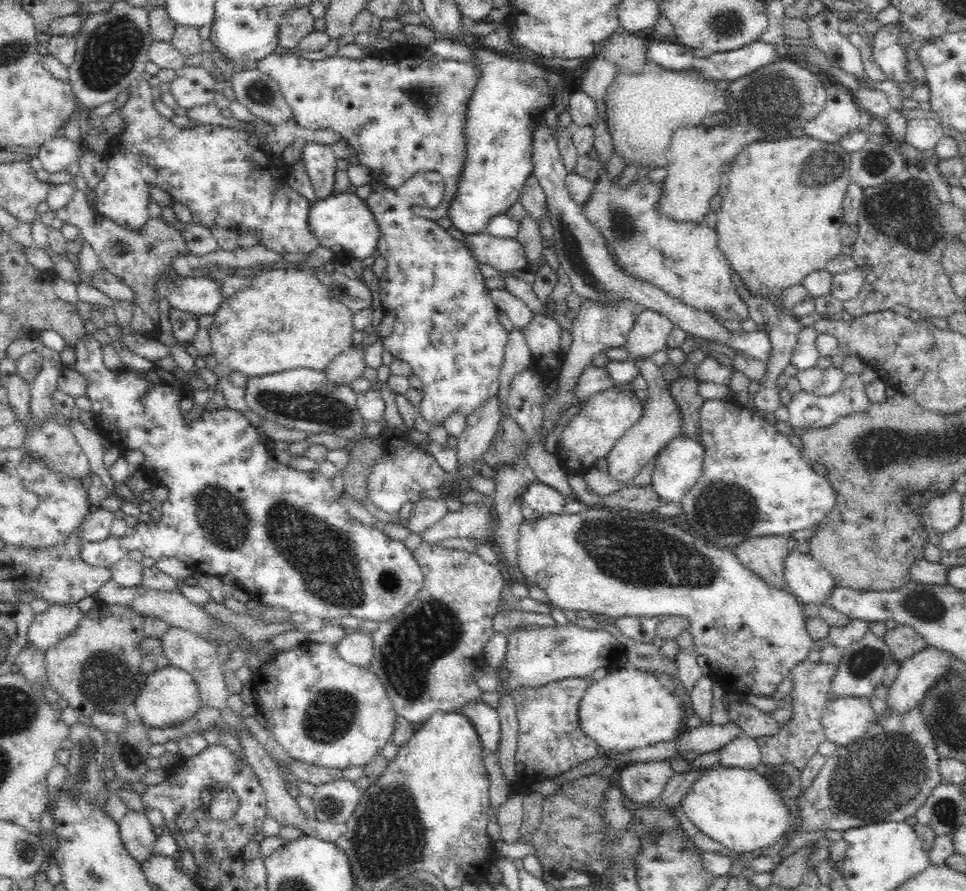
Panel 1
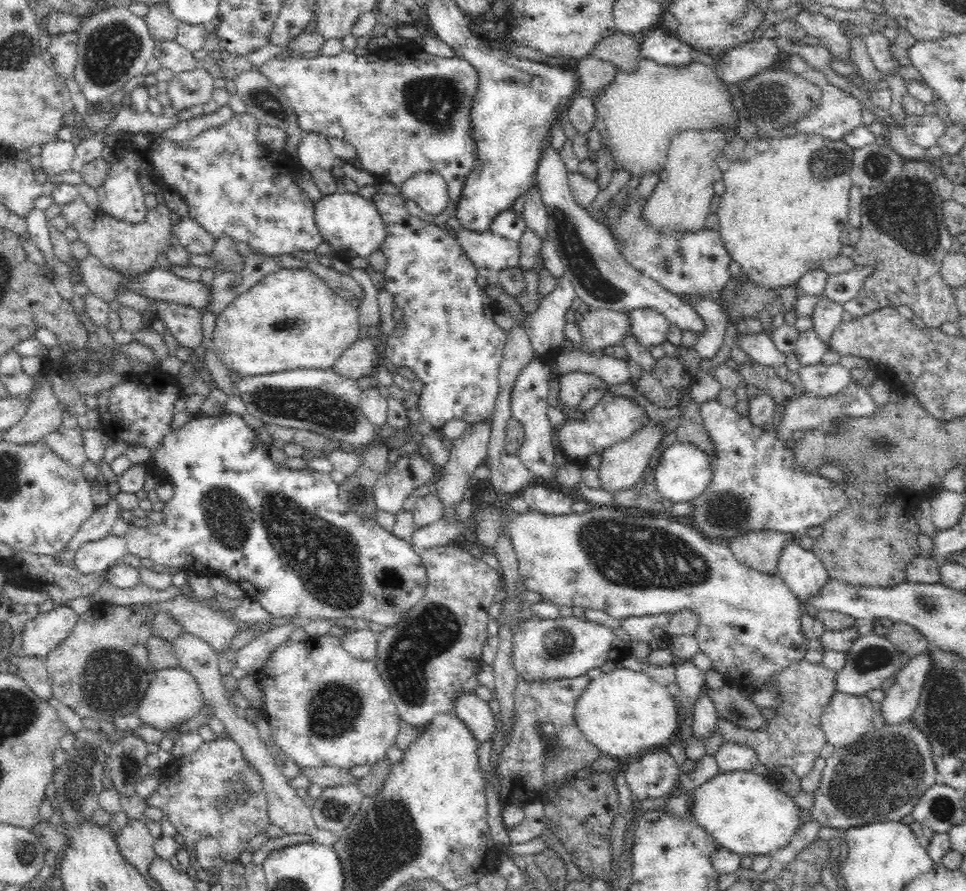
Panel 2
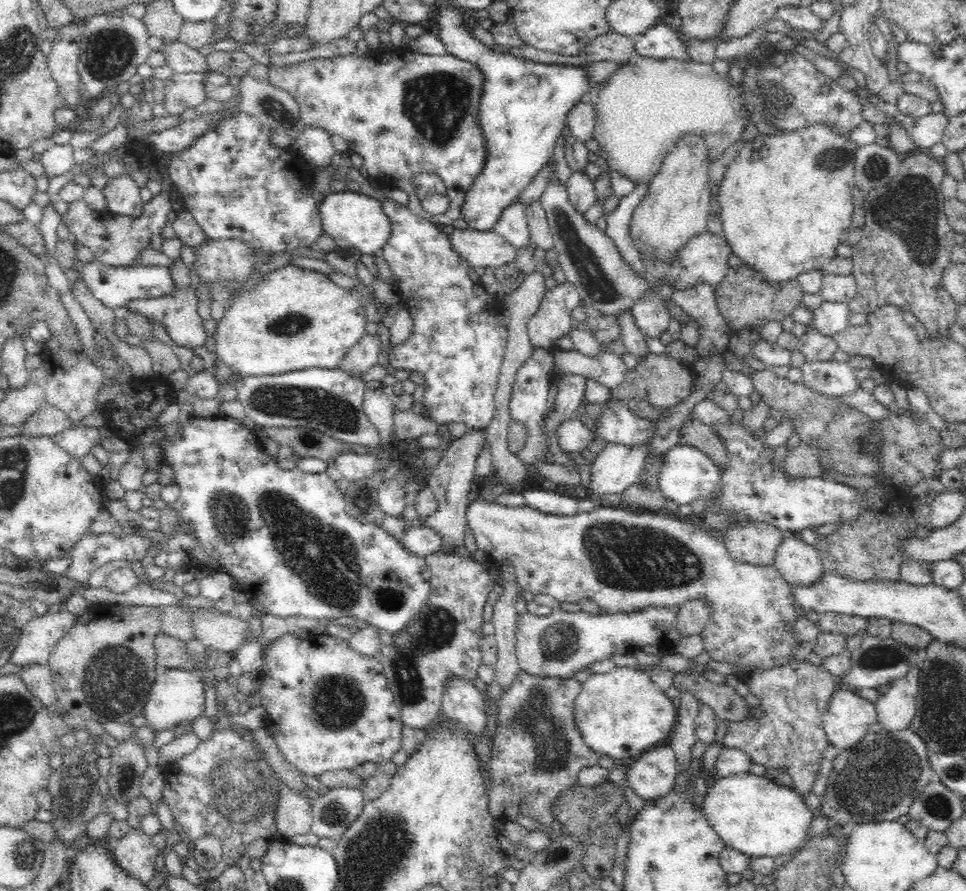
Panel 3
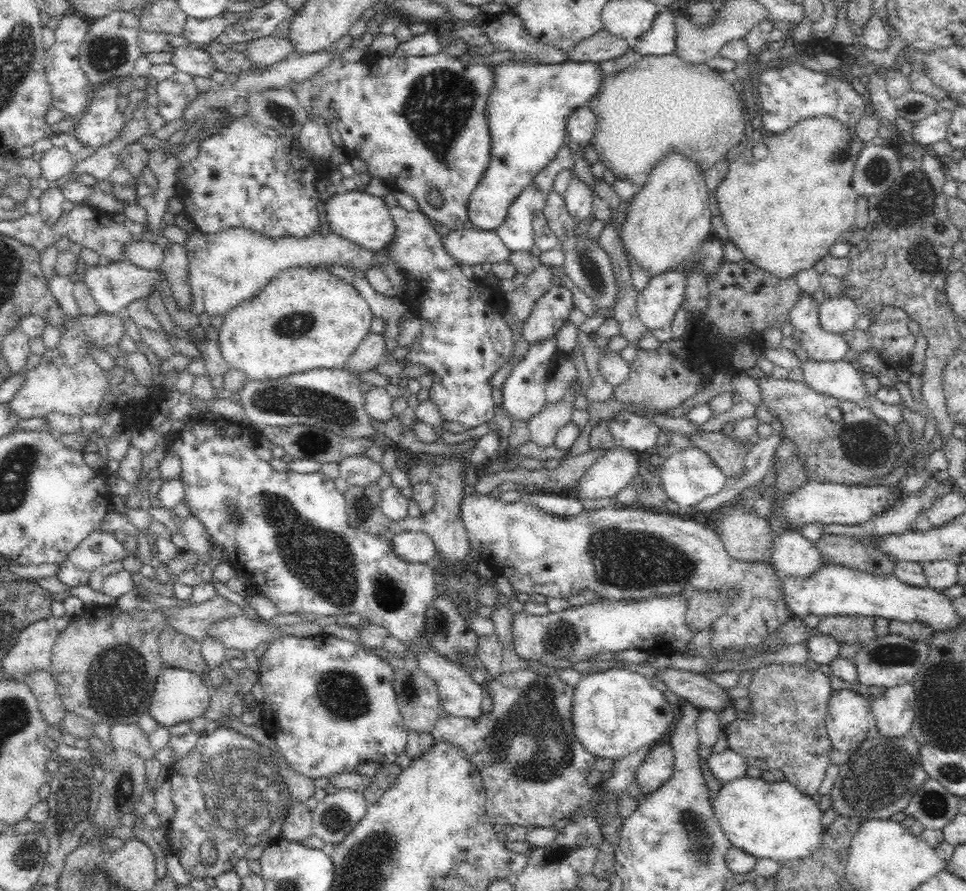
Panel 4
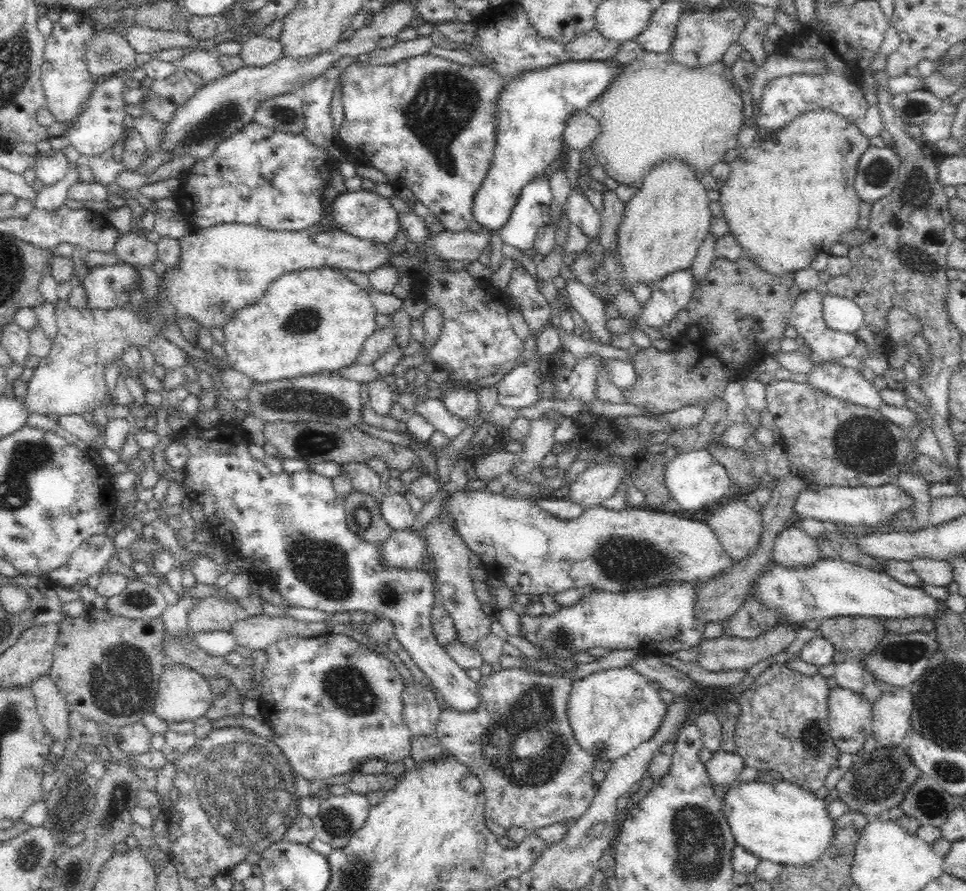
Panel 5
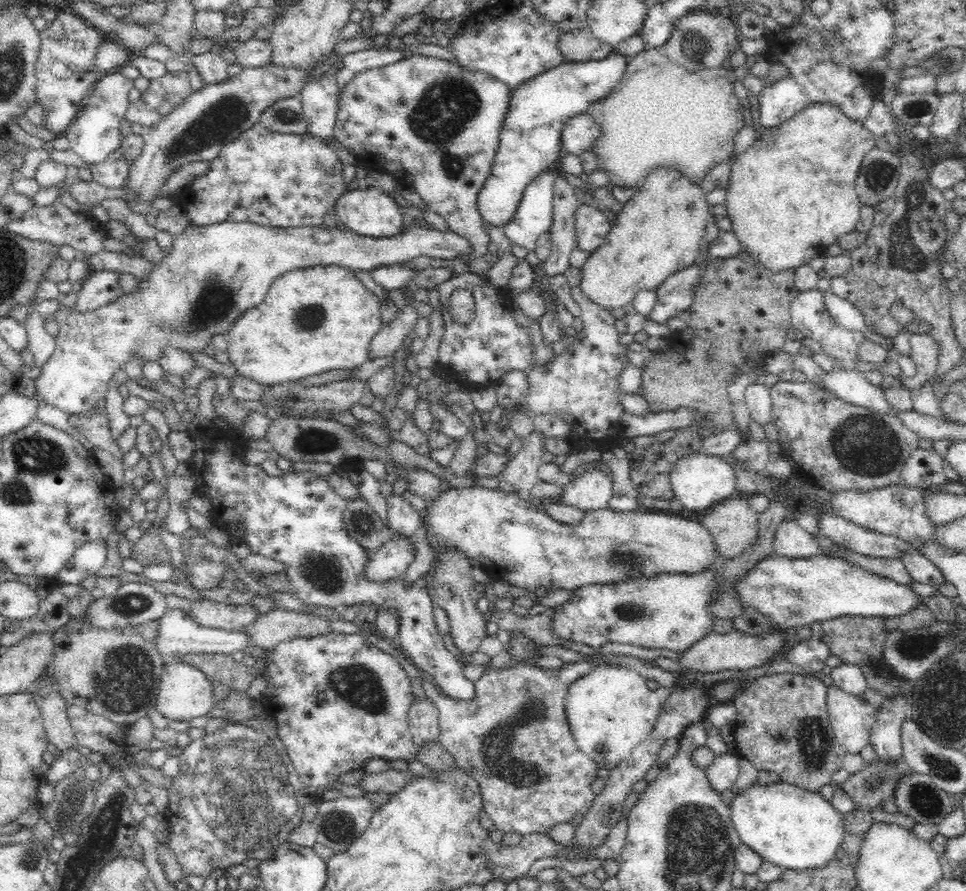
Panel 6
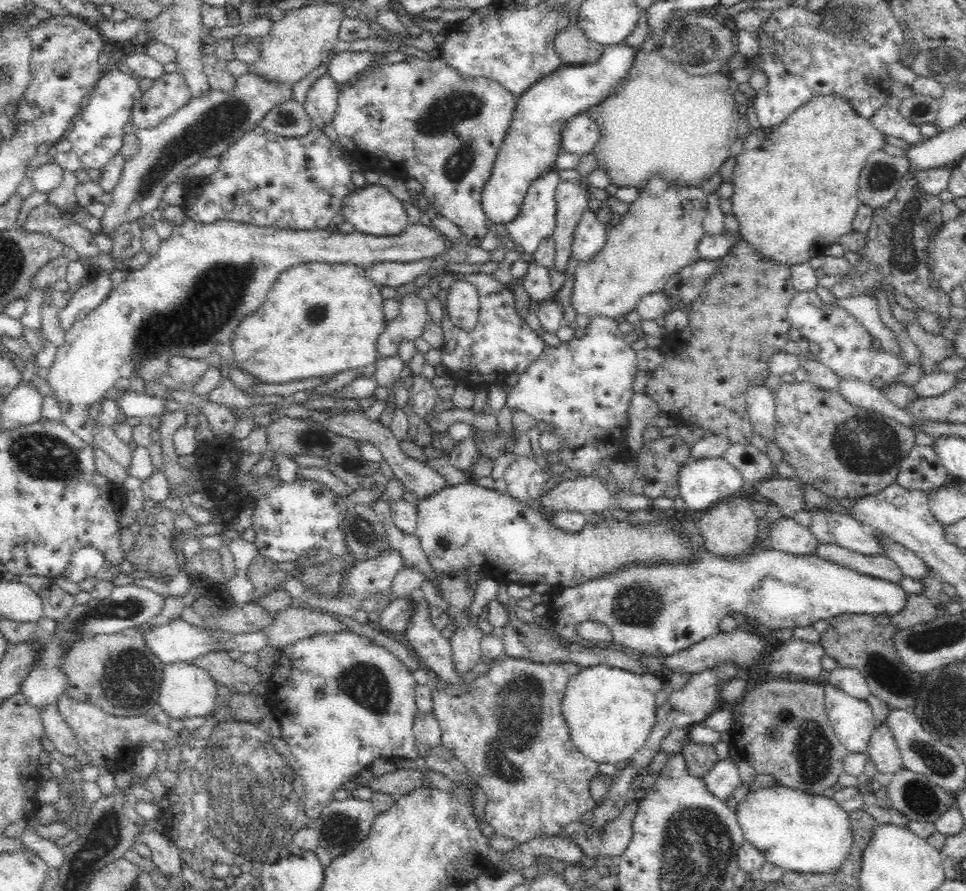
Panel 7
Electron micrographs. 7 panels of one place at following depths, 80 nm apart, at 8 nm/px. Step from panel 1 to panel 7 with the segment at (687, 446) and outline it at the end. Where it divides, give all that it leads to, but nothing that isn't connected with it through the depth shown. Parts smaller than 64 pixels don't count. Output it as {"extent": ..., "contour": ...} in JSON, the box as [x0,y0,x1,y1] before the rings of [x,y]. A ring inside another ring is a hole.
{"extent":[678,457,744,510],"contour":[[[722,457],[691,460],[682,466],[682,470],[678,474],[679,495],[690,510],[706,510],[718,501],[737,496],[744,492],[744,484],[742,474]]]}

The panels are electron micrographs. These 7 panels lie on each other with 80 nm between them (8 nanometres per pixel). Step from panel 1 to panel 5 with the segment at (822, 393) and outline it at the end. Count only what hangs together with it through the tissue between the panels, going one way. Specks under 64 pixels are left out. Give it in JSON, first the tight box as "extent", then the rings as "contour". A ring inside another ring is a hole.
{"extent":[807,363,886,410],"contour":[[[817,363],[807,374],[807,381],[843,401],[880,410],[886,406],[872,382],[864,378],[861,371],[834,363]]]}

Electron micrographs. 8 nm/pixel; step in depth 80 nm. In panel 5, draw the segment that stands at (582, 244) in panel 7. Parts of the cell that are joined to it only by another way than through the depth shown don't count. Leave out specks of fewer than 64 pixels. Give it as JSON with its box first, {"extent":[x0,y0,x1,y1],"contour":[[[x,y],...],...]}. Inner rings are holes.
{"extent":[566,190,602,242],"contour":[[[573,190],[566,201],[566,215],[571,224],[576,224],[587,237],[587,242],[599,241],[602,230],[602,214],[594,209],[593,204],[580,191]]]}

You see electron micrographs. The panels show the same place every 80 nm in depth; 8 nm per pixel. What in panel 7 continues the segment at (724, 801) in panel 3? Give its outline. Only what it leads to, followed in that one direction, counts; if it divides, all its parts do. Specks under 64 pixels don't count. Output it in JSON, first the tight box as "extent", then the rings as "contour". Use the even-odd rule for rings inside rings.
{"extent":[735,784,854,875],"contour":[[[774,784],[771,787],[755,790],[753,793],[749,792],[738,803],[735,813],[745,838],[737,850],[739,868],[753,875],[764,866],[766,861],[779,866],[784,871],[794,873],[835,873],[842,868],[854,842],[849,812],[846,812],[834,799],[830,799],[826,795],[808,794]]]}

